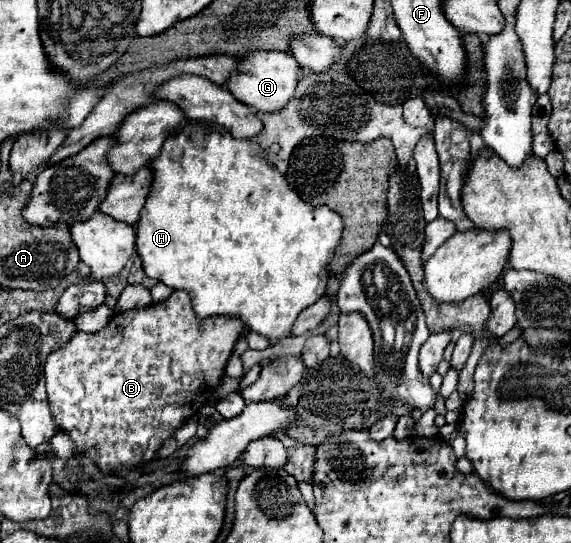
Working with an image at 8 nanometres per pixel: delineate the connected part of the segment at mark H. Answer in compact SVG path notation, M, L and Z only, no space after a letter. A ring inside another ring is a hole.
M186 120L184 128L180 128L180 132L172 132L172 136L168 136L168 140L164 142L164 148L160 150L160 156L156 156L156 160L152 160L152 164L150 164L156 180L152 180L152 192L148 192L148 200L140 212L140 220L136 222L136 252L142 258L144 274L152 280L164 282L166 286L170 286L174 290L186 290L190 294L194 312L200 318L218 316L218 314L240 316L250 330L262 334L270 340L278 340L278 338L290 334L294 320L298 318L298 314L304 308L312 306L316 300L320 300L324 296L326 284L328 284L328 262L332 260L332 254L340 242L342 218L328 206L312 206L312 204L300 200L298 194L288 186L284 176L280 176L280 172L274 166L270 166L270 162L264 156L258 156L258 150L262 150L258 142L236 140L230 136L228 130L224 130L216 124Z

